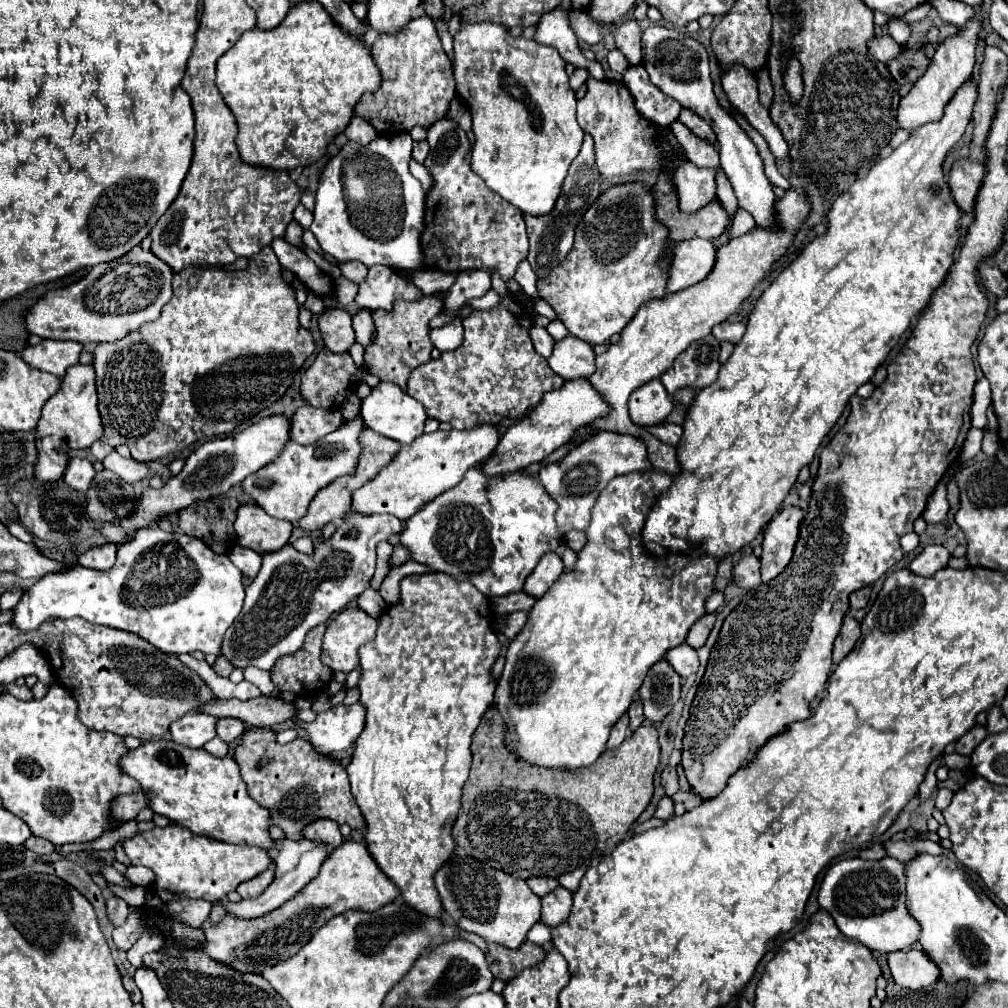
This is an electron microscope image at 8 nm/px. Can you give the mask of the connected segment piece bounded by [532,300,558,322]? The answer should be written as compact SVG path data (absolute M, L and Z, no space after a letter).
M534 300L532 310L534 310L536 314L540 314L540 316L546 316L550 322L558 320L558 314L554 312L554 308L550 308L550 304L548 304L548 302L544 302L544 300Z

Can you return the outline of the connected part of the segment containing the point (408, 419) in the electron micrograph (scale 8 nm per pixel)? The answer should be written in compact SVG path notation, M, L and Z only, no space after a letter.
M380 382L378 386L372 388L372 392L362 400L360 414L368 428L392 440L398 440L402 444L410 444L414 438L418 438L424 432L426 412L422 402L414 400L410 394L402 392L396 384L390 384L390 382Z

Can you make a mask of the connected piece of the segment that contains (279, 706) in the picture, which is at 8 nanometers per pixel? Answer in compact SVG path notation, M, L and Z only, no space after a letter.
M258 696L252 700L220 700L214 698L212 704L204 704L200 712L212 714L216 718L234 716L244 720L248 726L272 726L284 720L290 720L296 714L296 708L280 698Z

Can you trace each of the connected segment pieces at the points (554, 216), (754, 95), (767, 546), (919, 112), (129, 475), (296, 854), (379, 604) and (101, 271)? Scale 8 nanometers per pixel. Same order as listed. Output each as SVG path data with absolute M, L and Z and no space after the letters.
M584 134L582 148L578 156L572 160L568 168L568 176L562 186L562 194L556 202L556 208L548 216L524 216L528 238L530 238L530 254L528 262L532 270L536 272L538 280L544 280L570 252L574 244L574 228L582 220L584 212L596 202L600 194L600 172L596 168L596 156L594 156L594 140L590 134Z
M730 66L722 72L722 88L730 104L748 120L748 124L762 134L770 152L776 158L788 158L788 144L772 120L768 108L758 102L758 82L742 66Z
M790 506L778 512L764 528L764 542L760 556L762 582L770 582L788 566L794 554L794 546L798 542L802 518L804 512L796 506Z
M978 4L978 6L974 6L974 16L966 22L966 26L956 36L946 38L944 42L938 44L936 54L930 58L930 66L924 72L924 76L900 100L900 106L898 106L898 124L900 124L900 128L914 130L914 128L918 128L926 122L940 120L940 116L944 112L944 106L952 98L956 88L960 88L960 84L972 76L972 68L974 68L974 62L976 62L974 52L976 52L976 44L980 40L982 24L984 24L982 4Z
M116 450L112 454L108 454L102 464L104 464L104 468L112 470L114 474L118 474L126 482L138 482L150 474L150 468L146 464L140 464L132 458L124 458Z
M284 838L282 850L276 856L276 876L274 882L264 890L264 894L260 894L254 900L242 900L242 902L228 902L226 904L226 912L234 914L234 916L244 916L244 918L256 918L256 916L264 916L264 912L272 912L276 908L280 908L280 904L288 902L292 896L296 896L312 878L318 876L318 870L322 866L322 862L328 858L328 846L324 842L314 842L310 838L300 838L300 840L290 840Z
M370 587L359 595L358 606L373 618L378 618L387 609L380 593Z
M140 246L132 248L126 256L120 260L104 262L100 266L94 266L86 278L80 282L60 288L60 290L50 290L44 294L32 310L26 314L26 328L30 334L36 334L40 338L60 338L60 340L74 340L80 344L100 344L100 342L116 342L130 334L132 330L140 328L144 322L152 322L160 316L162 306L170 300L172 296L172 268L168 264L162 264L156 256L152 256L150 250L142 250Z

